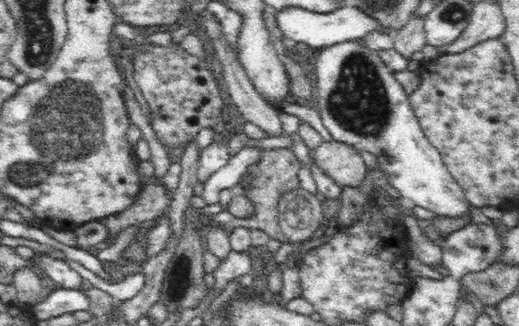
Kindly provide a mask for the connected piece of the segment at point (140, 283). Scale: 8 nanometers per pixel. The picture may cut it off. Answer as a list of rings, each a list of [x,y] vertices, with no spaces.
[[[68,257],[64,259],[64,262],[72,269],[78,271],[78,273],[82,275],[82,278],[86,278],[94,288],[100,288],[100,290],[104,290],[104,292],[110,294],[115,302],[121,302],[132,298],[136,293],[142,290],[145,283],[145,276],[141,272],[128,275],[122,282],[107,283],[103,278],[98,277],[98,275],[92,273],[77,262],[70,260]]]

